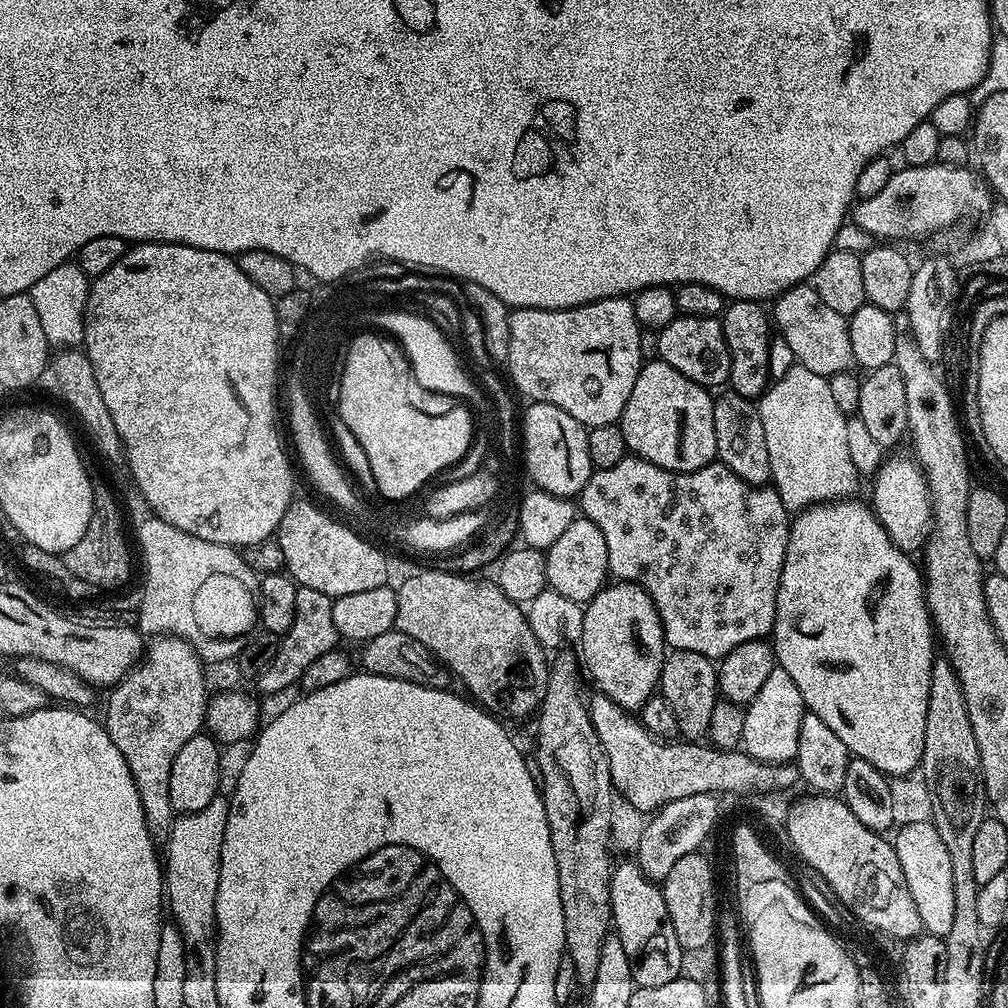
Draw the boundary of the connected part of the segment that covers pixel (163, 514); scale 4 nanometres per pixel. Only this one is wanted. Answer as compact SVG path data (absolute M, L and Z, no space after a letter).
M136 244L136 245L135 245L135 246L132 246L132 247L129 247L129 248L128 248L128 249L127 249L127 251L125 251L125 253L124 253L124 256L123 256L123 257L122 257L122 258L118 258L118 262L114 262L114 266L110 266L110 270L106 270L106 274L102 274L102 275L101 275L101 276L98 276L98 277L95 277L95 279L93 279L93 280L92 280L92 281L91 281L91 284L90 284L90 287L89 287L89 289L88 289L88 301L87 301L87 302L86 302L86 306L85 306L85 307L84 307L84 343L83 343L83 345L82 345L82 351L83 351L83 353L84 353L84 355L85 355L85 356L87 356L87 357L88 357L88 361L89 361L89 362L90 362L90 366L94 366L94 378L98 378L98 390L102 390L102 399L103 399L103 400L104 400L104 401L106 401L106 410L110 410L110 418L114 418L114 426L118 426L118 434L119 434L119 435L120 435L120 437L121 437L121 438L122 438L122 442L123 442L123 443L124 443L124 458L125 458L125 461L126 461L126 468L129 468L129 470L130 470L130 471L132 471L132 476L133 476L133 478L134 478L134 479L136 479L136 488L137 488L137 490L138 490L138 491L140 491L140 496L141 496L141 498L142 498L142 499L144 499L144 500L145 500L145 502L146 502L146 503L148 503L148 504L149 504L149 506L150 506L150 507L152 507L152 508L153 508L153 510L154 510L154 511L156 511L156 512L153 512L153 513L154 513L154 516L155 516L155 519L157 519L157 520L165 520L165 521L166 521L166 523L167 523L167 524L169 524L169 525L170 525L170 526L178 526L178 530L186 530L186 534L194 534L194 538L202 538L202 539L203 539L203 540L205 540L205 541L206 541L206 542L218 542L218 543L219 543L219 544L230 544L230 545L233 545L233 546L245 546L245 545L247 545L247 544L254 544L254 545L258 545L258 544L260 544L260 543L262 543L262 542L263 542L263 541L264 541L264 540L267 540L267 539L269 539L269 537L271 537L271 536L272 536L272 535L273 535L273 533L275 533L275 531L276 531L276 529L277 529L277 528L279 528L279 526L280 526L280 523L281 523L281 522L282 522L282 518L283 518L283 517L284 517L284 515L285 515L285 514L286 514L286 510L287 510L287 509L288 509L288 508L289 508L289 506L291 506L291 504L293 504L293 503L294 503L294 496L292 496L292 464L291 464L291 462L290 462L290 461L288 461L288 456L287 456L287 454L286 454L286 453L284 453L284 448L283 448L283 446L282 446L282 445L280 445L280 432L279 432L279 430L278 430L278 429L276 429L276 363L278 363L278 364L280 364L280 363L281 363L281 360L282 360L282 343L281 343L281 340L280 340L280 331L281 331L281 329L280 329L280 328L279 328L279 327L278 327L278 325L277 325L277 322L276 322L276 304L275 304L275 303L274 303L274 300L273 300L273 297L271 297L271 296L267 296L267 294L265 294L265 292L263 292L263 291L262 291L262 290L258 290L258 286L254 286L254 282L250 282L250 278L246 278L246 274L242 274L242 270L241 270L241 269L240 269L240 268L239 268L239 267L238 267L238 266L237 266L237 265L236 265L236 261L235 261L235 259L233 259L233 257L232 257L232 256L231 256L231 255L228 255L228 254L225 254L225 253L222 253L222 252L211 252L211 251L210 251L210 250L202 250L202 249L201 249L201 248L195 248L195 247L194 247L194 246L186 246L186 245L185 245L185 244Z

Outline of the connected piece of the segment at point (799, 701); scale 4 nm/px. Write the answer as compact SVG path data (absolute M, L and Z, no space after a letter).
M776 666L767 675L758 694L744 708L742 726L742 748L755 760L767 764L786 764L795 761L798 754L798 730L806 709L802 690L794 683L794 678Z

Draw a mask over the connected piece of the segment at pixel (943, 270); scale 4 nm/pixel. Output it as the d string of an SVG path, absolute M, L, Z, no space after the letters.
M947 255L932 256L921 264L915 265L912 281L910 282L910 298L906 315L908 327L912 337L918 342L918 350L927 360L939 361L940 351L944 348L944 339L952 328L952 315L958 305L958 280L956 284L957 269L953 267Z

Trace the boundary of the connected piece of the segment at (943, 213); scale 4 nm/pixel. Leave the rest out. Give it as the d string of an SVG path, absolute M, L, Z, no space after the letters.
M927 164L926 166L904 166L893 171L890 182L874 198L860 200L851 209L851 223L882 242L904 242L900 240L920 240L932 236L943 228L952 228L959 220L971 216L983 217L989 213L994 203L983 175L971 167L950 166L949 164Z

